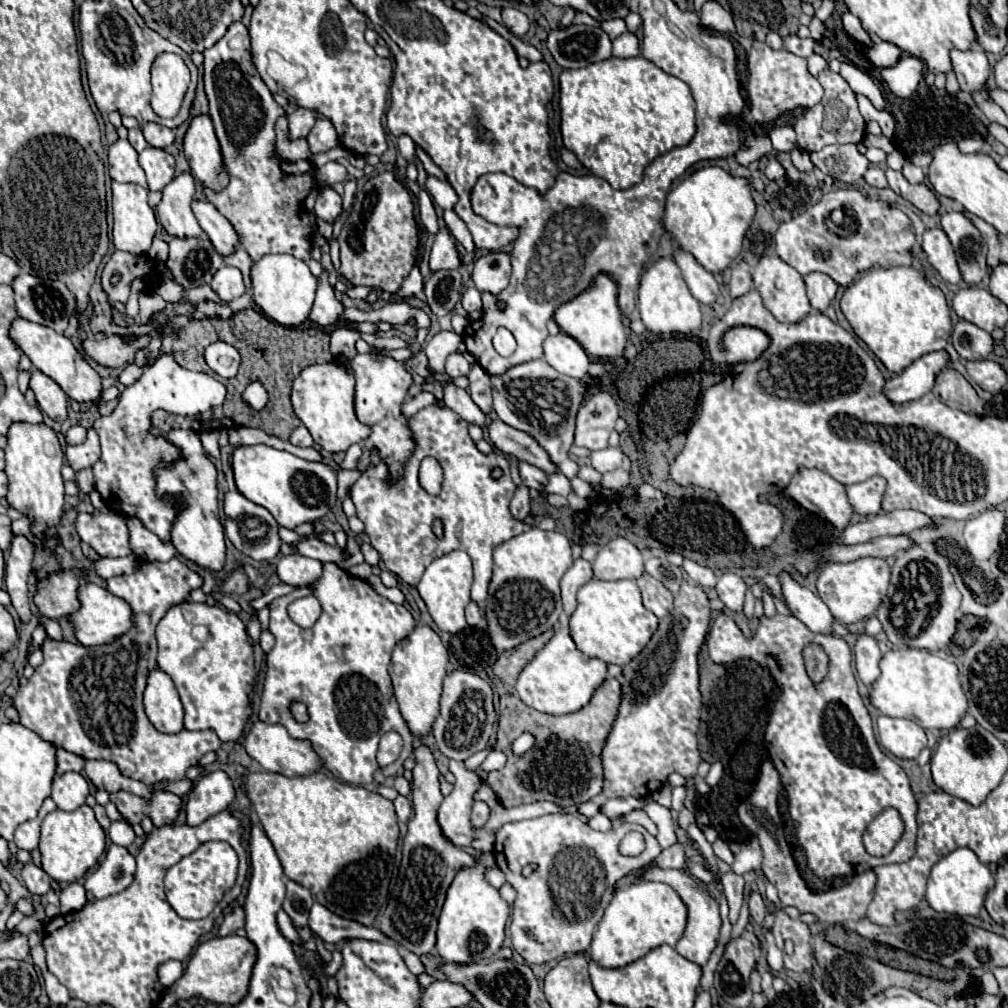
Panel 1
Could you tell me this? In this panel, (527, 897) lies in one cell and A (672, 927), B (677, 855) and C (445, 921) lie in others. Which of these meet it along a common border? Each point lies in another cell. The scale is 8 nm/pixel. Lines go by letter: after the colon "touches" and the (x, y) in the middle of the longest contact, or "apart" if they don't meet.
A: touches (599, 921)
B: touches (655, 857)
C: touches (508, 922)

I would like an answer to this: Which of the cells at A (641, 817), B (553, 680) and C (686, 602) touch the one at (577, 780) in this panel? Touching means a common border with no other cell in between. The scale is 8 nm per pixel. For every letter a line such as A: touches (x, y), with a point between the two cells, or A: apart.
A: apart
B: touches (558, 714)
C: touches (607, 737)

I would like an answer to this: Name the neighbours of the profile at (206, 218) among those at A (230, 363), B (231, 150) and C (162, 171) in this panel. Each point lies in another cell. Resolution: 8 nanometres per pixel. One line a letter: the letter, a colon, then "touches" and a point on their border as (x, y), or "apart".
A: apart
B: touches (226, 219)
C: apart

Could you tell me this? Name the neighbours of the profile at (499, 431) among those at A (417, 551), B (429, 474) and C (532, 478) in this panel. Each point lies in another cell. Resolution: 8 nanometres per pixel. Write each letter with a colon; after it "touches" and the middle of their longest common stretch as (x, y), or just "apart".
A: touches (501, 453)
B: apart
C: touches (534, 465)

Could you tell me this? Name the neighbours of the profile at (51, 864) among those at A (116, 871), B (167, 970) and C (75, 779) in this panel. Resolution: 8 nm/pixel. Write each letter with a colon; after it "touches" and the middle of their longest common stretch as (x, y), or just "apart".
A: touches (92, 870)
B: apart
C: touches (72, 810)

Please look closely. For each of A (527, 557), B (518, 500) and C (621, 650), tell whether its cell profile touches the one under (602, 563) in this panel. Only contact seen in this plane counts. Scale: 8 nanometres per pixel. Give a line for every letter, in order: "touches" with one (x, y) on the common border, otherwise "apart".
A: apart
B: apart
C: touches (614, 580)

